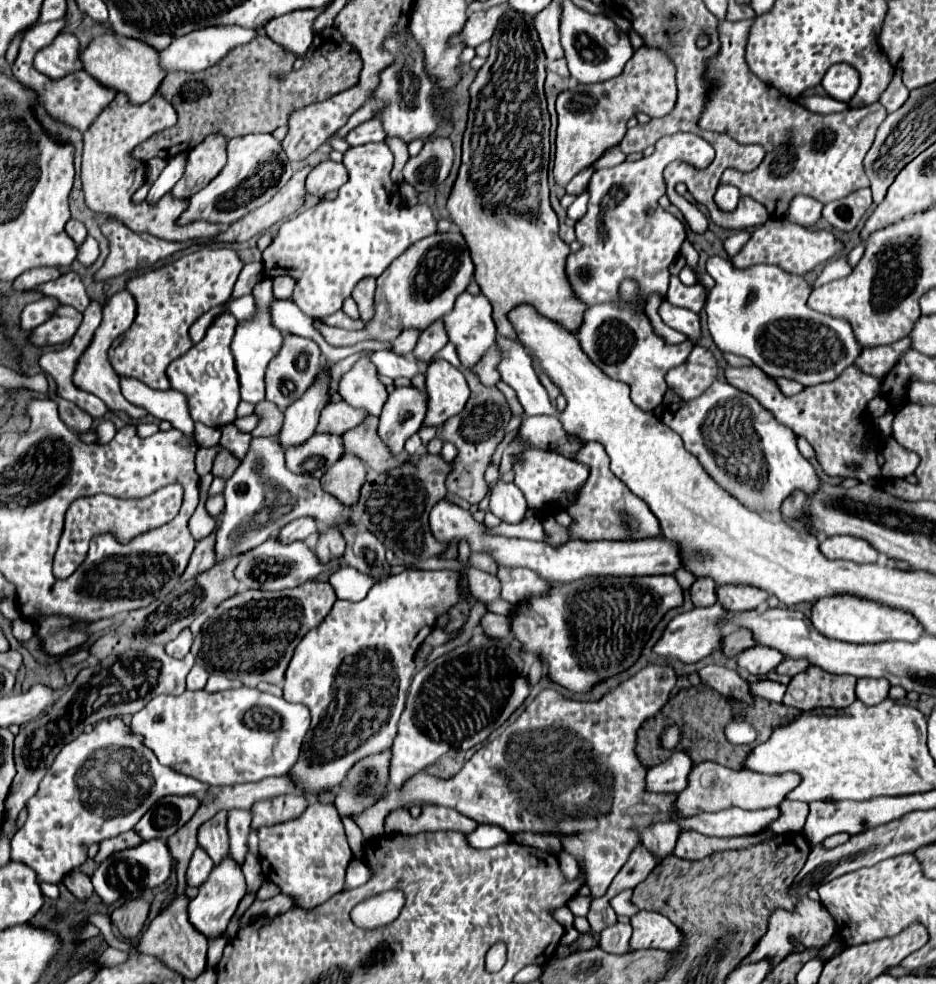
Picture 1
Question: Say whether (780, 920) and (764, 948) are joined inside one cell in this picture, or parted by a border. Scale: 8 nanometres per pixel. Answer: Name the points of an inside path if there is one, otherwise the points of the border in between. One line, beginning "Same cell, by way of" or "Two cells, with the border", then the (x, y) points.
Same cell, by way of (773, 930)

